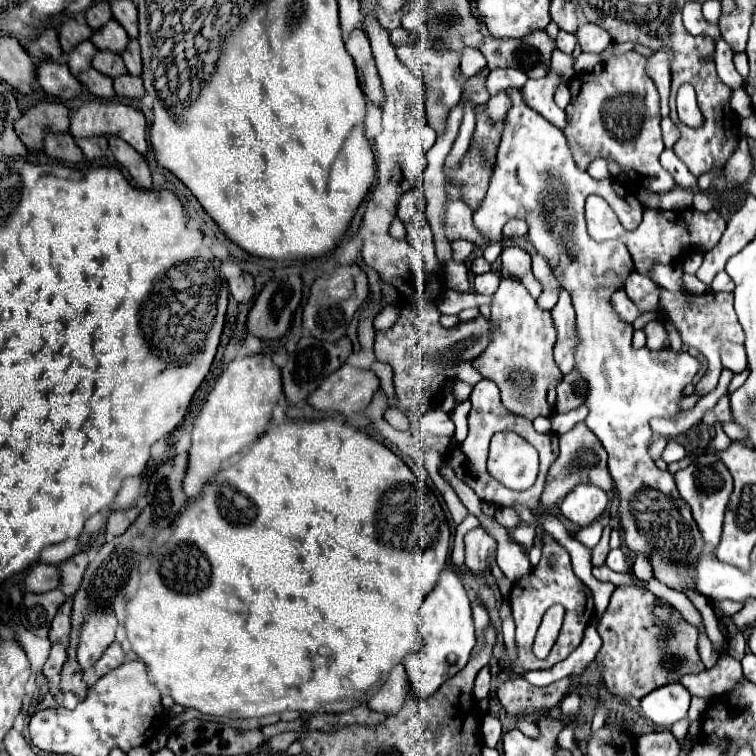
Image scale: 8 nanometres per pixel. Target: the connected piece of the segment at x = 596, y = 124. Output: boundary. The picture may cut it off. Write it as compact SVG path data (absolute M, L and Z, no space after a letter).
M631 50L607 62L599 74L579 74L577 80L569 82L569 90L573 98L565 108L567 126L563 134L581 170L587 170L587 164L595 158L605 158L615 160L629 180L641 188L657 194L675 188L673 176L659 164L659 154L663 152L659 96L653 80L645 72L645 56Z

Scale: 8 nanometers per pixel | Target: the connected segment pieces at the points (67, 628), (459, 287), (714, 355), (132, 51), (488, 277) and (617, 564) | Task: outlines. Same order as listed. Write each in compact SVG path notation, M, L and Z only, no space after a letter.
M71 598L59 608L57 616L53 618L53 624L49 630L49 642L51 644L61 642L69 636L69 632L71 632Z
M453 260L447 262L445 274L449 278L449 288L457 292L469 292L469 280L467 280L467 268L465 264L457 264Z
M661 288L659 298L661 298L661 304L663 304L665 312L667 312L667 318L681 332L683 344L697 348L707 358L707 370L701 376L701 380L697 382L697 386L695 386L695 394L705 396L717 386L717 380L719 380L723 370L720 356L721 342L729 340L729 342L743 344L743 340L745 340L743 328L741 328L741 324L737 320L735 308L733 308L733 294L731 292L711 292L709 290L705 294L693 296L693 294L687 294L687 292L669 292L669 290Z
M129 40L127 50L121 54L131 76L141 76L141 48L137 40Z
M487 272L487 274L475 276L473 286L475 286L477 294L489 294L491 296L499 288L499 282L501 282L501 276L497 272Z
M621 548L611 550L605 564L607 564L611 570L615 570L615 572L627 572L627 558L625 558L625 554L623 554Z

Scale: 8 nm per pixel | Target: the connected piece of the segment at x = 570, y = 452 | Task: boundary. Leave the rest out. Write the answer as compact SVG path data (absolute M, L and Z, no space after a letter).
M583 422L575 424L569 432L559 436L559 446L561 446L561 454L553 462L553 466L547 474L545 490L543 490L543 496L541 496L541 506L537 510L551 510L553 504L561 504L561 500L565 498L569 488L573 488L575 484L581 484L581 482L595 484L603 490L613 488L613 480L611 480L609 468L607 468L607 452L601 446L601 442L597 440L597 436Z

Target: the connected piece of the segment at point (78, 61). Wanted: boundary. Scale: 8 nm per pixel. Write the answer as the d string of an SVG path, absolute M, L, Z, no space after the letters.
M89 40L81 42L73 52L69 52L67 64L69 64L69 70L73 72L73 76L79 76L83 70L91 68L91 60L95 54L97 54L97 48Z

